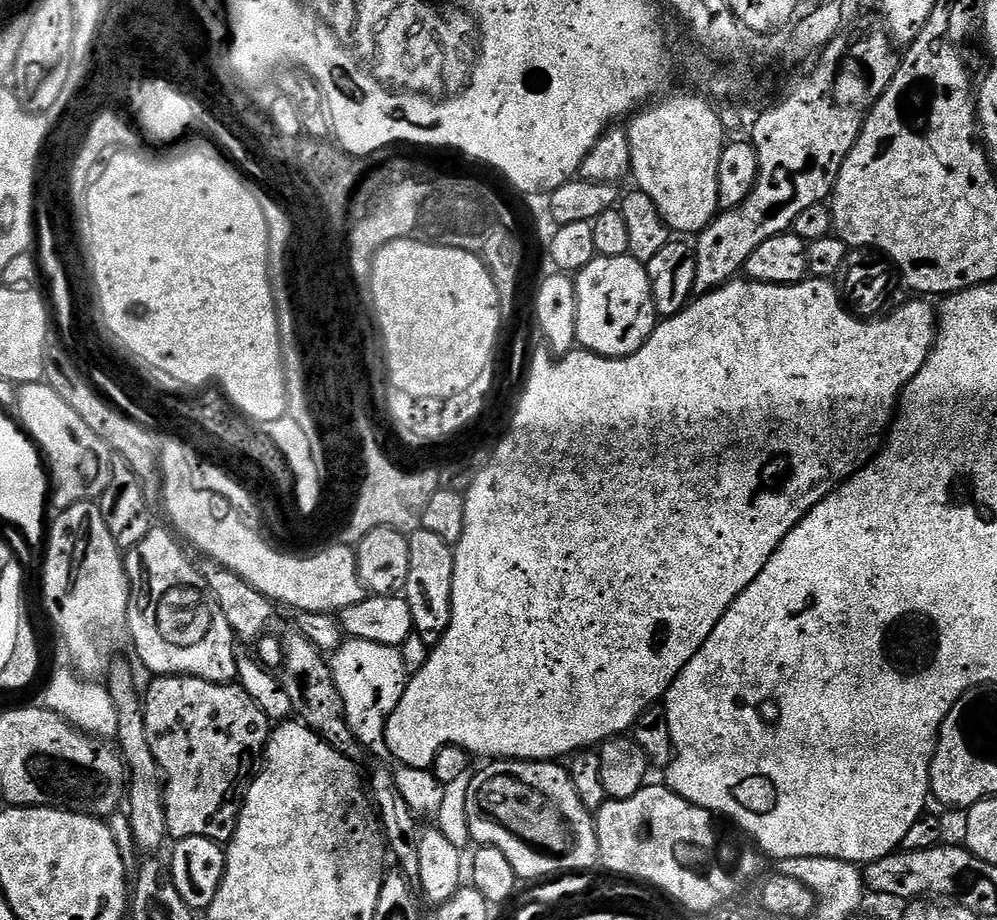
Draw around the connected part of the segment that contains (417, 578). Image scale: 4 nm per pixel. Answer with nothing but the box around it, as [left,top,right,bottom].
[402,530,453,642]

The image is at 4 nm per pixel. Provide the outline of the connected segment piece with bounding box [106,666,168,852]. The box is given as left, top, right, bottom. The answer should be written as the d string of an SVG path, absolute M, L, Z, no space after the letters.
M124 666L116 667L110 674L106 689L111 696L111 702L120 711L118 733L116 735L118 750L124 759L129 773L129 790L126 794L126 808L130 810L130 826L137 846L152 852L167 841L167 828L165 826L165 810L163 801L163 779L156 764L149 744L145 740L143 715L139 712L142 698L136 692L134 674Z

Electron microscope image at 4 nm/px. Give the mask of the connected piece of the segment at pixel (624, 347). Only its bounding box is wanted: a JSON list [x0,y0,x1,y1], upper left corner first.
[574,256,652,356]

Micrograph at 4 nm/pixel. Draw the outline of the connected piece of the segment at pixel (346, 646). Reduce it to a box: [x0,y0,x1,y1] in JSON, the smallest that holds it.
[330,639,406,748]

